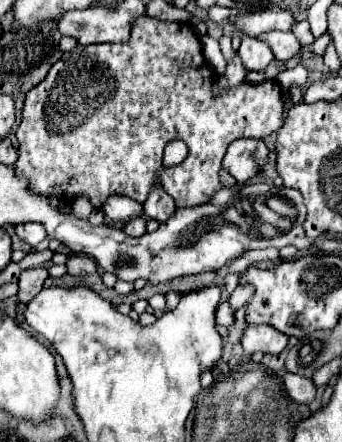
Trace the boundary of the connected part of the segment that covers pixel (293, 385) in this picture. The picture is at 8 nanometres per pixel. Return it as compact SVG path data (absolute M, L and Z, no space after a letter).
M286 371L282 379L284 379L284 391L286 391L286 395L288 395L292 401L296 401L296 403L306 403L306 405L310 405L310 401L314 401L316 385L312 383L312 379L294 375L294 373L290 373L290 371Z

